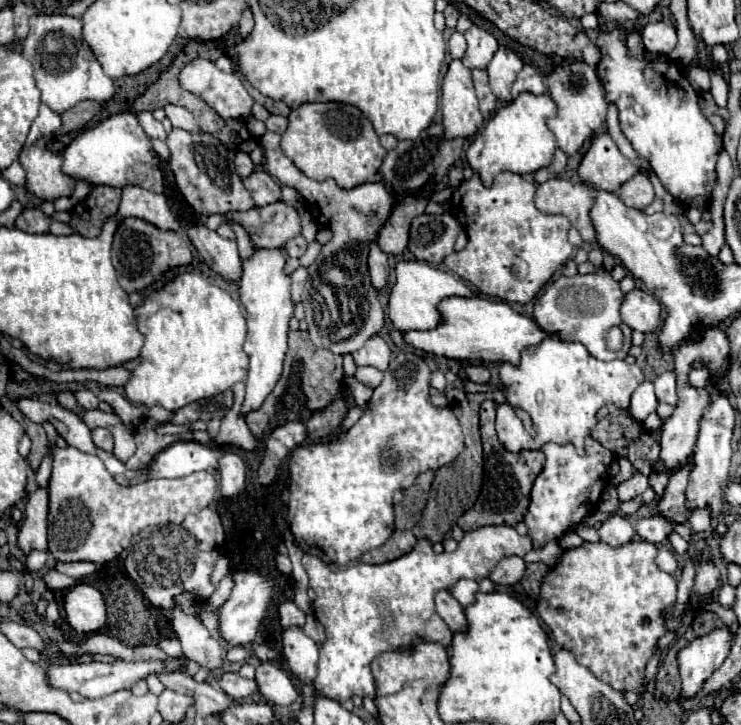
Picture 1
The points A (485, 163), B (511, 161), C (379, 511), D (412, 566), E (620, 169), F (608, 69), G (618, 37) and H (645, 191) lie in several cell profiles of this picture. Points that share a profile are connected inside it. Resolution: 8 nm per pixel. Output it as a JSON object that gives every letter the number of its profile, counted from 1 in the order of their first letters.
{"A":1,"B":1,"C":2,"D":3,"E":4,"F":5,"G":5,"H":6}

